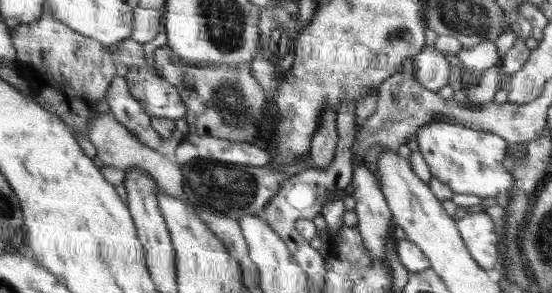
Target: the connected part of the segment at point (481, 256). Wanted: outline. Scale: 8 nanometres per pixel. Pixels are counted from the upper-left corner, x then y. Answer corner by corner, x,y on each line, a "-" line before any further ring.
469,212
456,221
465,247
485,272
493,270
500,259
499,238
494,221
487,212

